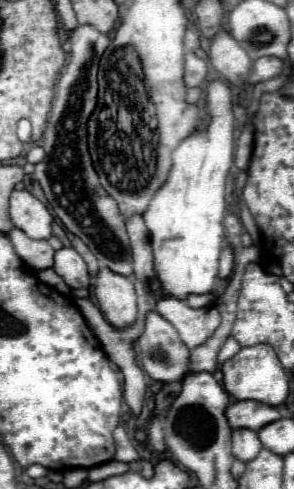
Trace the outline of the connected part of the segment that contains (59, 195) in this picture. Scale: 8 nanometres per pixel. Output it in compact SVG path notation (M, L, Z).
M78 26L72 36L72 52L70 52L70 62L66 64L64 72L60 74L58 86L56 86L56 96L52 102L52 110L42 136L42 148L46 150L46 158L42 162L36 164L34 168L34 178L40 182L52 210L56 212L56 216L64 222L64 226L76 234L90 250L92 254L98 258L100 266L106 266L118 274L130 276L132 274L132 254L130 254L130 242L128 242L128 234L126 234L126 220L122 218L118 204L114 202L114 198L110 198L110 194L106 194L106 190L102 190L98 174L92 166L90 154L88 154L88 118L92 116L96 102L98 102L98 62L104 54L104 50L110 44L110 38L106 34L100 34L96 28L92 26Z

